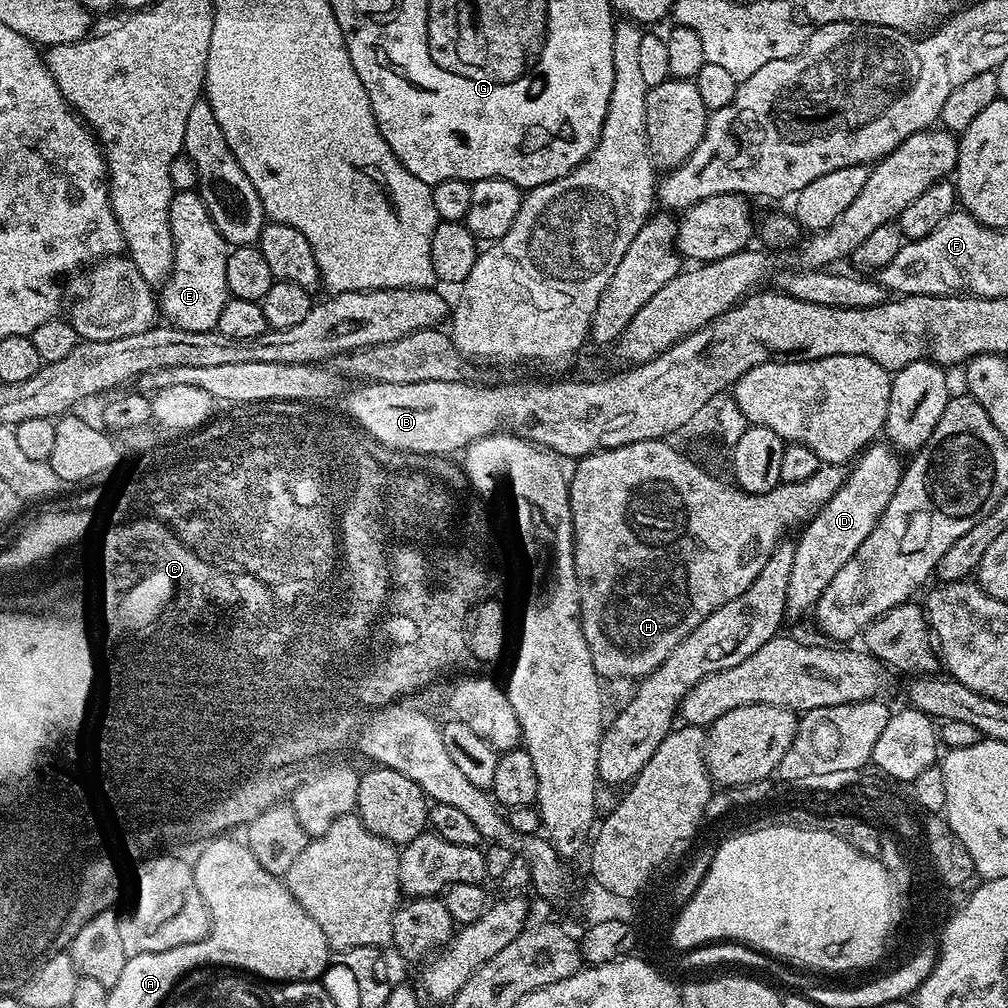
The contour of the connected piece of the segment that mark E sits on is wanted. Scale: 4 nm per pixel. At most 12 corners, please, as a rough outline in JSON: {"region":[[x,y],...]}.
{"region":[[199,191],[168,207],[173,266],[163,319],[215,329],[230,245]]}

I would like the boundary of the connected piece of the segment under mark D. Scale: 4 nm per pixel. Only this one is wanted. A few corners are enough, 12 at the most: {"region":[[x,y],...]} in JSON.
{"region":[[869,445],[797,537],[785,619],[808,613],[886,510],[904,466]]}

